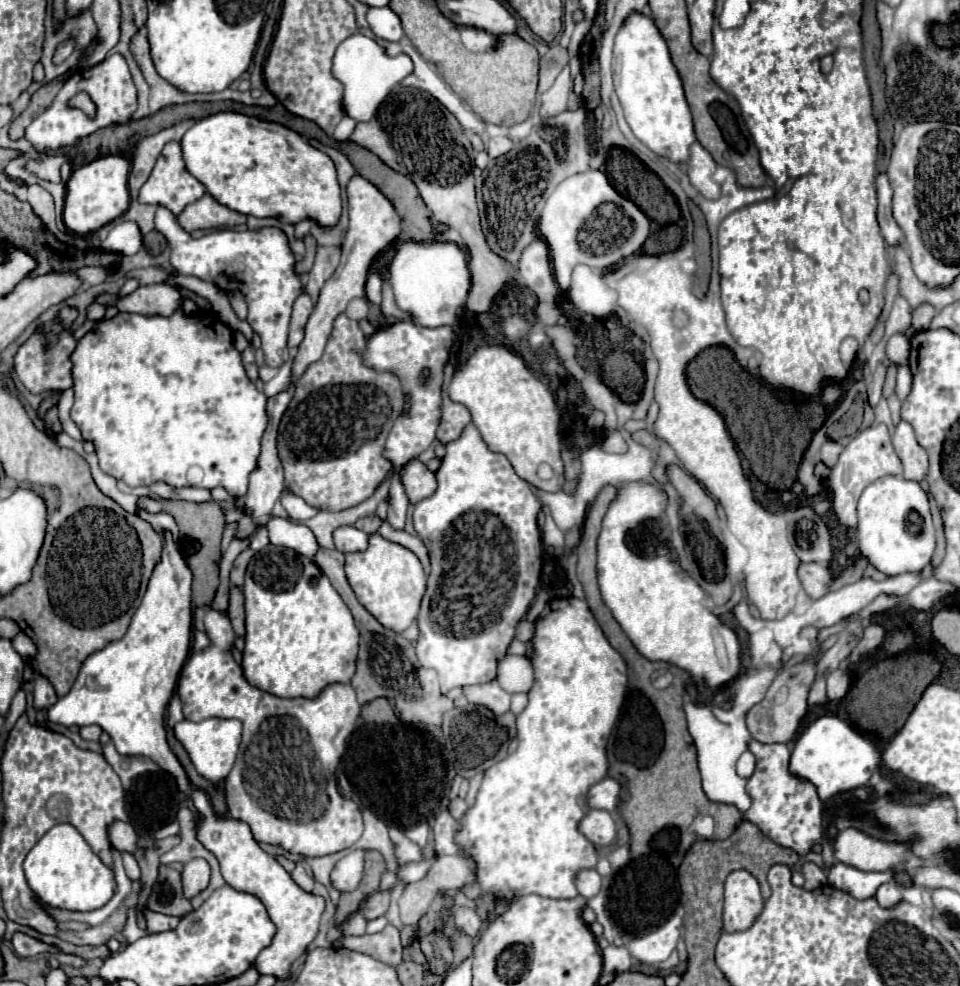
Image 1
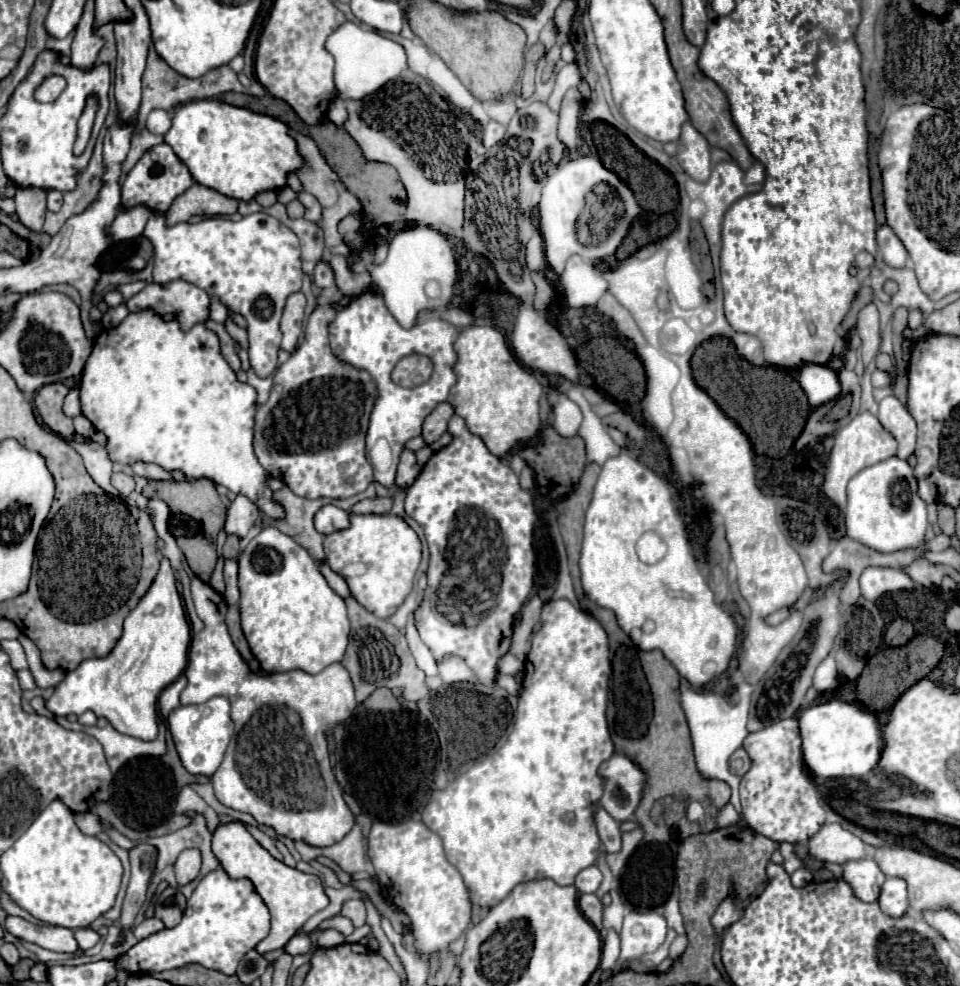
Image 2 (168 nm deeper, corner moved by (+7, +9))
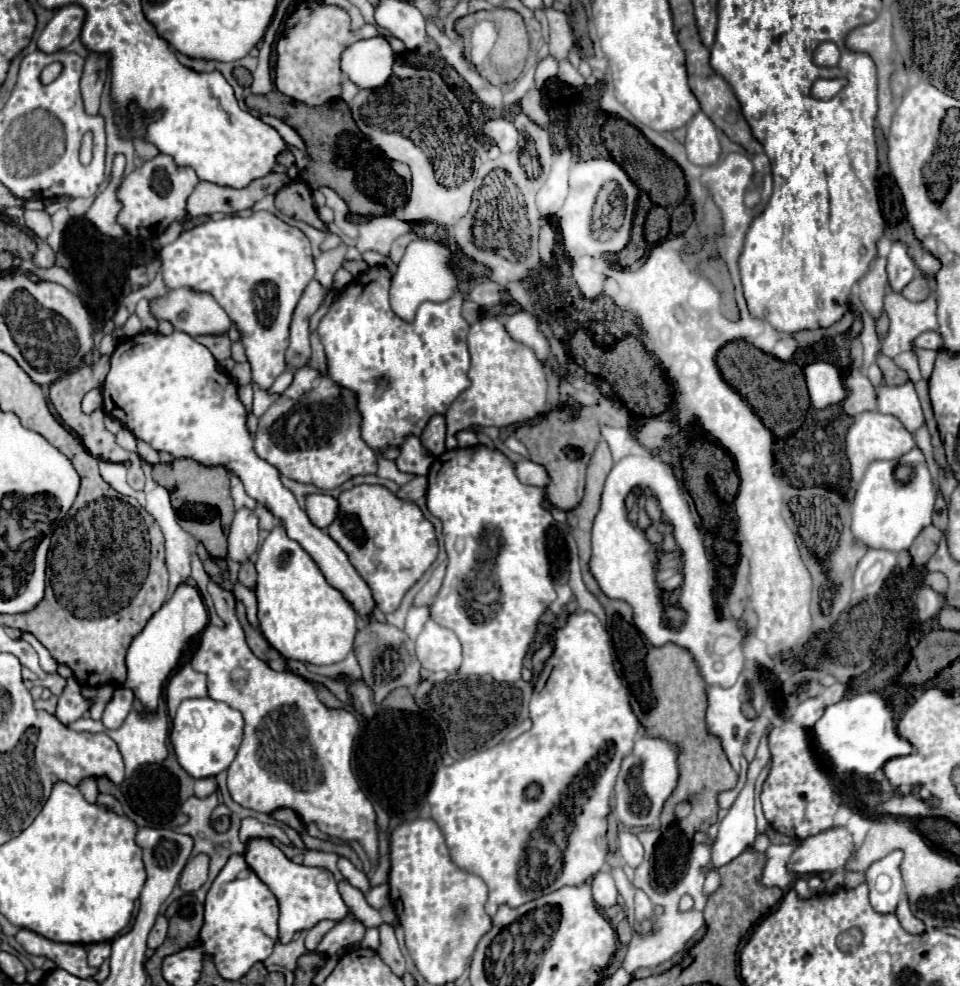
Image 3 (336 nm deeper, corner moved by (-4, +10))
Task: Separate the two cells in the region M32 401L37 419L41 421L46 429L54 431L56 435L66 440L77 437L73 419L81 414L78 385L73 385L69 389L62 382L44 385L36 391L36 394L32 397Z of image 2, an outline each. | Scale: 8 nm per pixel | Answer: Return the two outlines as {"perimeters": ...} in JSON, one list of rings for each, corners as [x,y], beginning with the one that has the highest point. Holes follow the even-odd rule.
{"perimeters":[[[[57,382],[40,387],[32,397],[37,419],[46,429],[54,431],[66,440],[77,437],[73,420],[65,416],[62,410],[67,394],[68,388],[64,383]]],[[[73,385],[73,387],[68,389],[68,394],[64,397],[62,410],[64,415],[72,420],[81,414],[78,385]]]]}

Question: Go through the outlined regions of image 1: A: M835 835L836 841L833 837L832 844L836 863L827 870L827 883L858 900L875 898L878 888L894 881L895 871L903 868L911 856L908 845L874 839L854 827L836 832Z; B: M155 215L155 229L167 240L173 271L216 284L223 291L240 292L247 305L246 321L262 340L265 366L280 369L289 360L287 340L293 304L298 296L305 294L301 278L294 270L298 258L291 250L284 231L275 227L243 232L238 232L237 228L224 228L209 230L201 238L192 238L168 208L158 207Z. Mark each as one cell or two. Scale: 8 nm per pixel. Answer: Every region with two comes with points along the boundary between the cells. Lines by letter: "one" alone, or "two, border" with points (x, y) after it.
A: two, border (836, 861), (869, 871), (883, 871), (891, 868), (895, 870)
B: one

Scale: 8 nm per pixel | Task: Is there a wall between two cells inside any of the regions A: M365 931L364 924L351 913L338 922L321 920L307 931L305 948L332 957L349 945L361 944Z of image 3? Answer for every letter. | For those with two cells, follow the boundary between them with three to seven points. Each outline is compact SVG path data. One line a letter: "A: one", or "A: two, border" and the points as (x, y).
A: two, border (336, 922), (321, 938), (315, 950)

